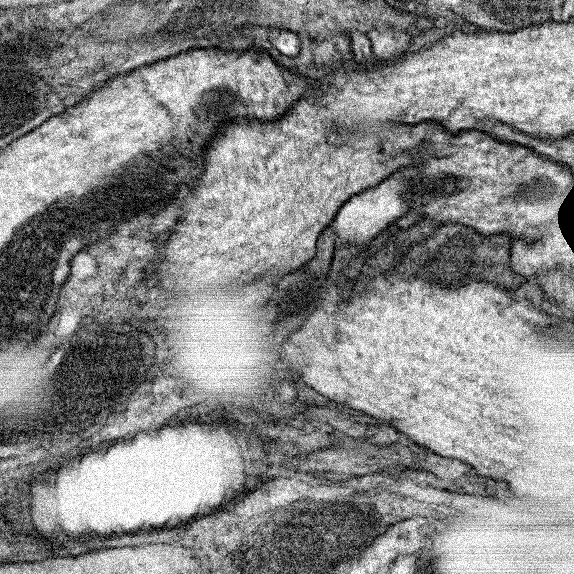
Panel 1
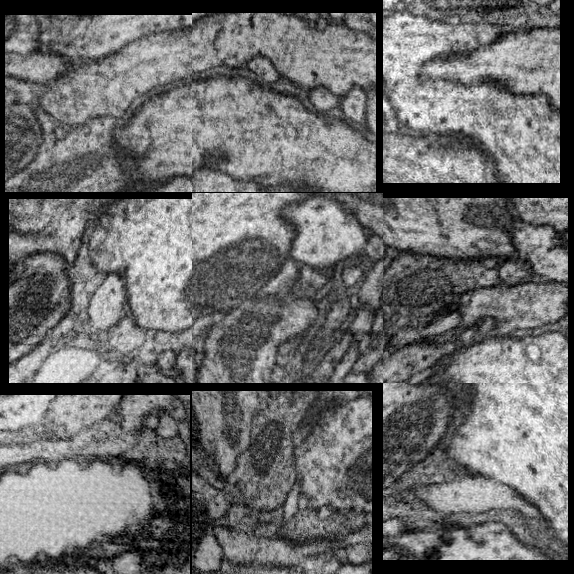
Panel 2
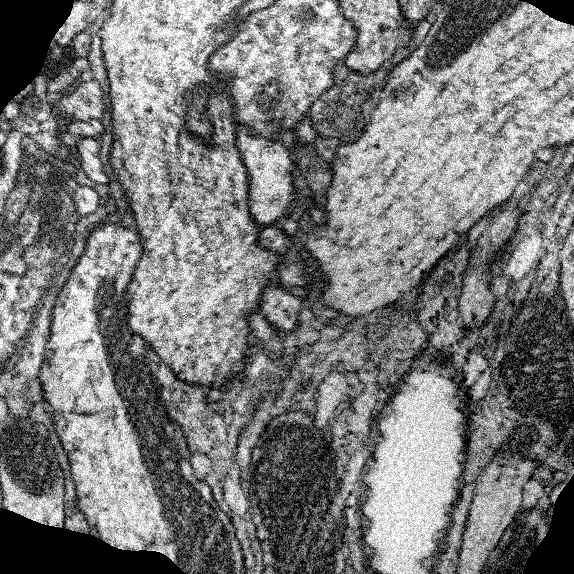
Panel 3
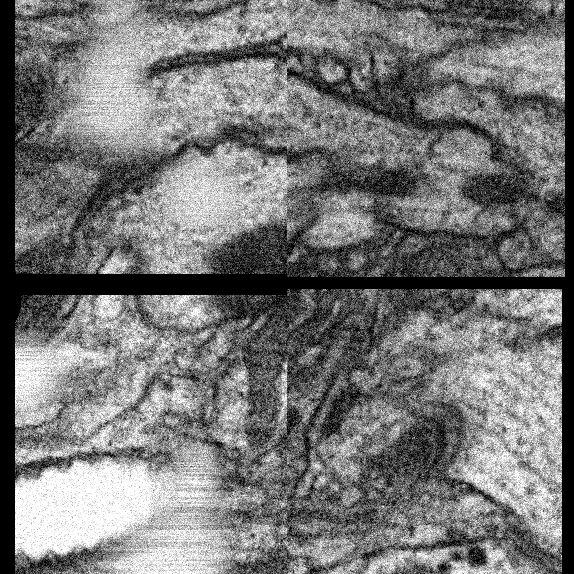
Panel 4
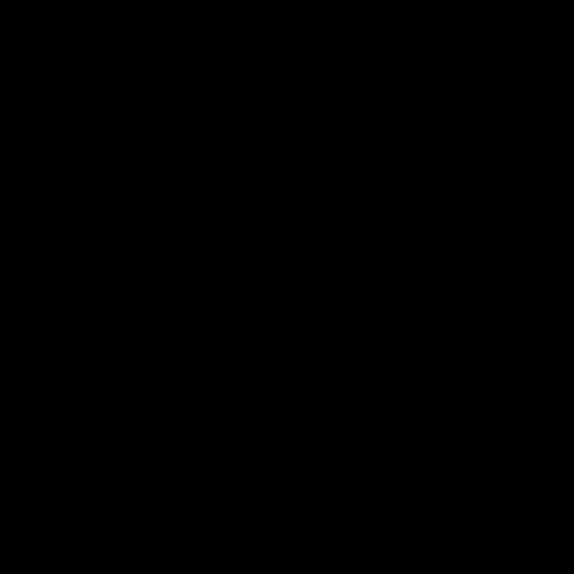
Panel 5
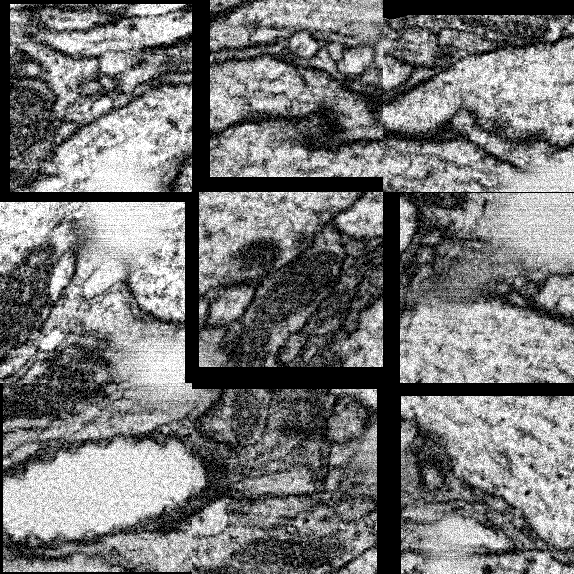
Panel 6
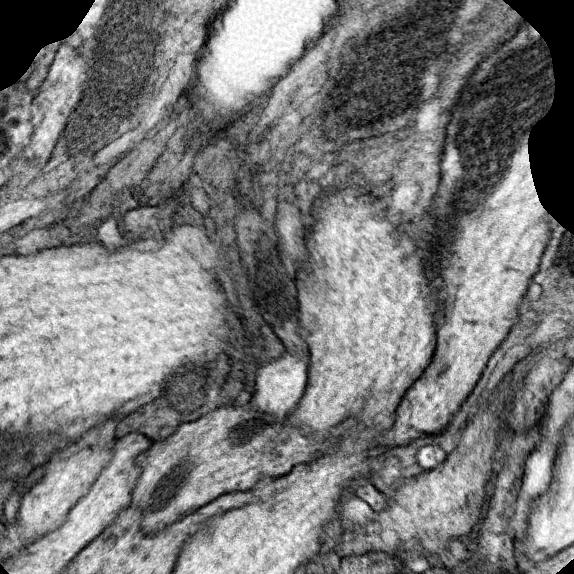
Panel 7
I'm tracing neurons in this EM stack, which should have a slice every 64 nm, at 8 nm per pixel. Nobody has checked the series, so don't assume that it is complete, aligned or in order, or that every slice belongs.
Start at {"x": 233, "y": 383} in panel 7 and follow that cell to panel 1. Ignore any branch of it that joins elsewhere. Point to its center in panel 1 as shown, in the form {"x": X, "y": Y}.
{"x": 419, "y": 232}

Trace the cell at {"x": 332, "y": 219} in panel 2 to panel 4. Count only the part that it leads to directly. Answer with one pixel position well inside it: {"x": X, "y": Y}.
{"x": 347, "y": 215}

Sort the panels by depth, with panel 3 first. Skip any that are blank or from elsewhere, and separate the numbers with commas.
3, 1, 7, 6, 4, 2

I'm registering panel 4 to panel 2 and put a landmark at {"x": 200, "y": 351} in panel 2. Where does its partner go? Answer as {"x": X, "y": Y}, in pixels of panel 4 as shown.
{"x": 224, "y": 358}

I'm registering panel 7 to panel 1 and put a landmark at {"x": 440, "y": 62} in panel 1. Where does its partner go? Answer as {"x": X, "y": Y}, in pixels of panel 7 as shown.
{"x": 311, "y": 524}

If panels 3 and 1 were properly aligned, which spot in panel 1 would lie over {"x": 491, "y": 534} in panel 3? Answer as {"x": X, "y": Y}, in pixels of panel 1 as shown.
{"x": 134, "y": 573}

